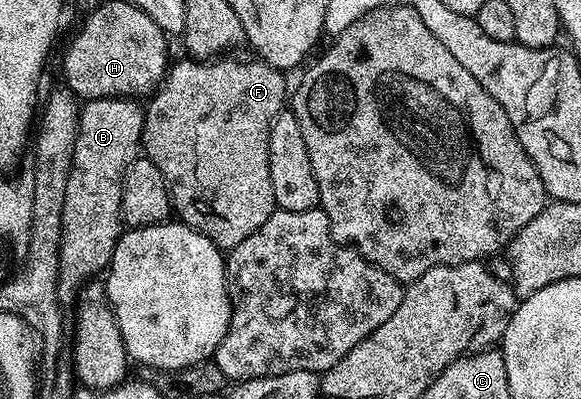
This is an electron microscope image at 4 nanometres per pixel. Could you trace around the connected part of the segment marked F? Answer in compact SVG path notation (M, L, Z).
M183 56L180 62L172 61L167 71L167 77L163 79L159 89L150 95L148 102L151 103L146 103L141 139L142 153L153 164L157 164L157 172L161 172L161 176L165 180L178 221L201 232L223 252L229 252L234 246L241 244L241 240L245 240L245 236L253 236L253 232L257 232L257 228L261 228L261 224L265 224L265 220L269 220L269 216L277 209L273 196L273 180L269 180L269 128L273 124L273 120L277 120L279 113L284 110L285 103L289 98L289 86L287 90L287 82L283 79L286 78L284 71L275 70L262 60L246 62L243 58L231 57L235 56L216 56L210 60L196 60L190 56Z

